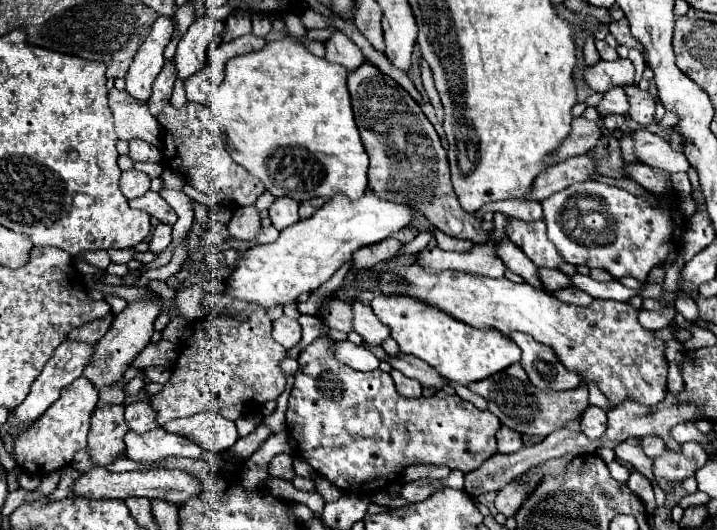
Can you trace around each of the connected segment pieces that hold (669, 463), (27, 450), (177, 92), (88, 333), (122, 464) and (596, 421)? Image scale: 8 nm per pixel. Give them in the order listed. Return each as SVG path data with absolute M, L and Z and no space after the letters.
M666 450L664 456L654 460L654 476L656 476L656 480L660 480L660 478L670 480L670 482L686 480L694 472L696 472L694 462L688 460L682 452L676 454L676 452L668 452Z
M78 378L66 390L62 390L60 398L26 430L22 430L14 438L14 460L16 464L30 474L48 474L60 470L64 464L72 462L72 456L88 446L88 430L90 416L98 404L98 390L90 386L88 378Z
M176 80L176 86L174 86L174 94L172 94L172 98L170 98L170 104L174 106L174 108L186 108L184 104L188 104L186 102L186 96L184 96L186 92L184 92L184 82L182 80Z
M108 314L106 318L100 318L100 320L92 320L92 322L86 322L84 326L76 328L70 332L70 340L82 340L82 342L90 342L90 344L96 344L110 328L114 320L114 314Z
M118 458L118 460L116 460L116 462L112 462L110 466L106 466L106 469L110 472L142 470L142 464L138 462L132 462L130 458Z
M598 406L586 408L586 412L580 416L580 430L590 440L602 438L604 430L606 430L606 412L602 408L598 408Z

